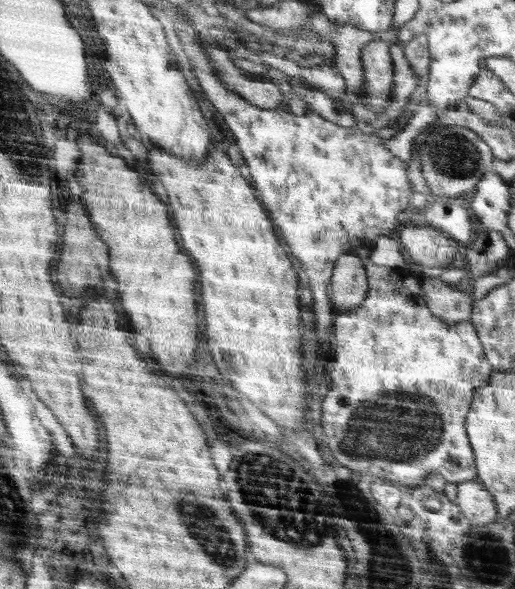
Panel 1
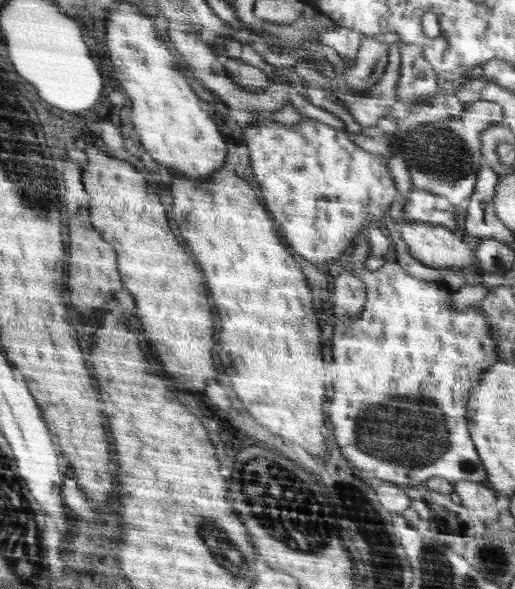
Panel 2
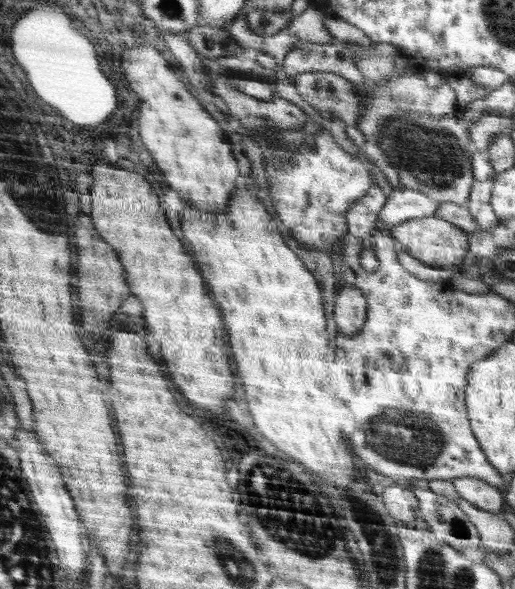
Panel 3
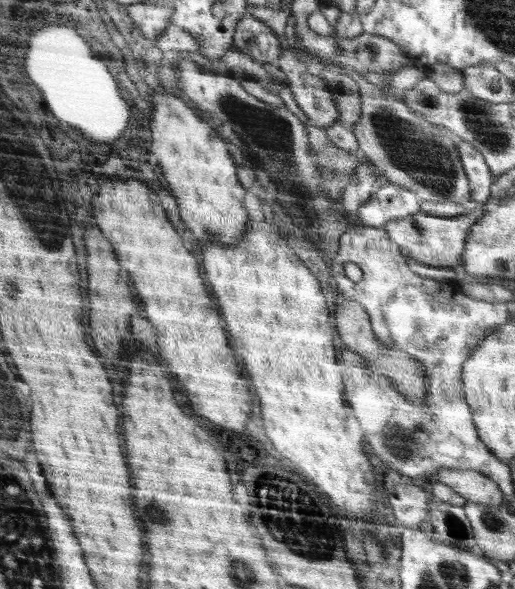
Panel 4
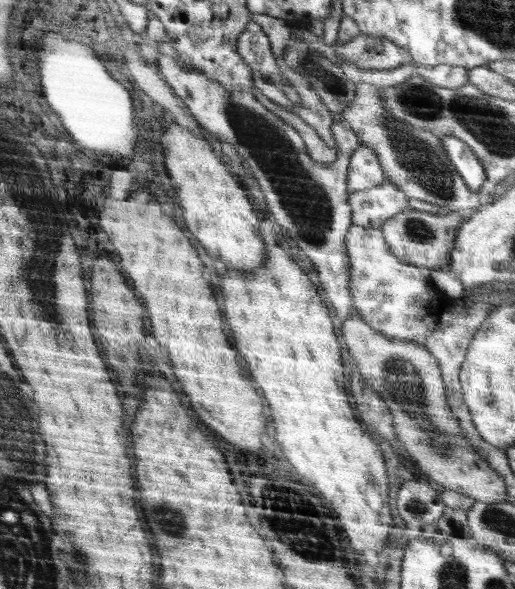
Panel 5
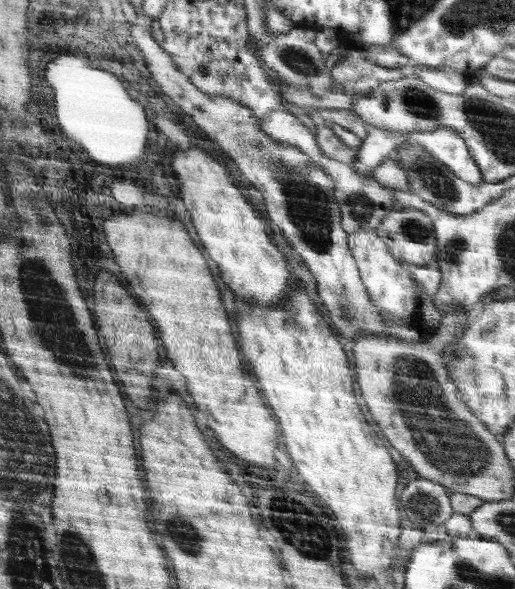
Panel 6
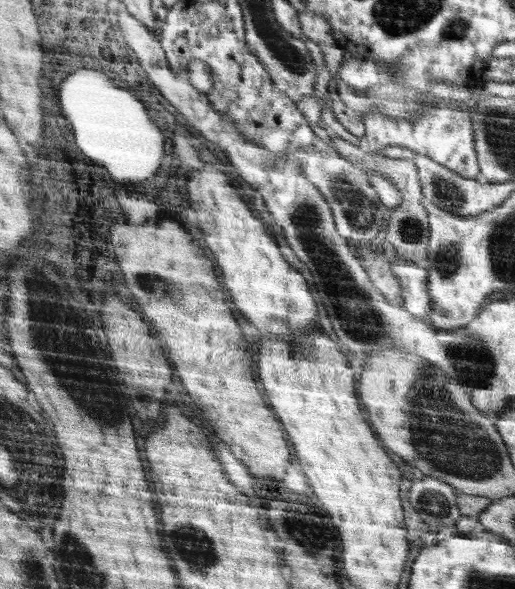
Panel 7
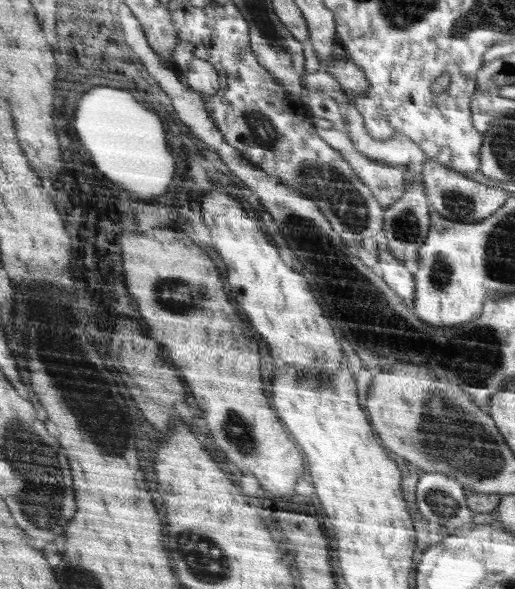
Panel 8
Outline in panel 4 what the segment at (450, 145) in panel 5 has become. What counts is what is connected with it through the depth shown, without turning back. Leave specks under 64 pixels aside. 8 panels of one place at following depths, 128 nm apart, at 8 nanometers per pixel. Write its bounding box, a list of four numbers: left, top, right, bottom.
[459,141,495,206]

